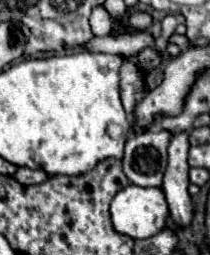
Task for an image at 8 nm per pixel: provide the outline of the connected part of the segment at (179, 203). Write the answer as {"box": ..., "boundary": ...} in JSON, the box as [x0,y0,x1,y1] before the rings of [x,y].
{"box":[162,131,192,227],"boundary":[[[188,131],[176,133],[168,145],[168,169],[164,173],[162,191],[170,205],[170,215],[176,225],[186,227],[192,219],[192,203],[188,195]]]}

